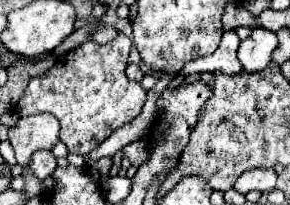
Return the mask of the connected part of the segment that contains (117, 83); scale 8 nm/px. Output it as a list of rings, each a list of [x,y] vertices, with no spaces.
[[[118,34],[108,44],[88,40],[76,50],[66,52],[44,76],[30,78],[30,84],[18,102],[20,116],[50,112],[60,122],[60,140],[68,150],[88,154],[114,130],[132,122],[142,112],[146,92],[138,82],[128,80],[124,74],[130,46],[132,40]]]

